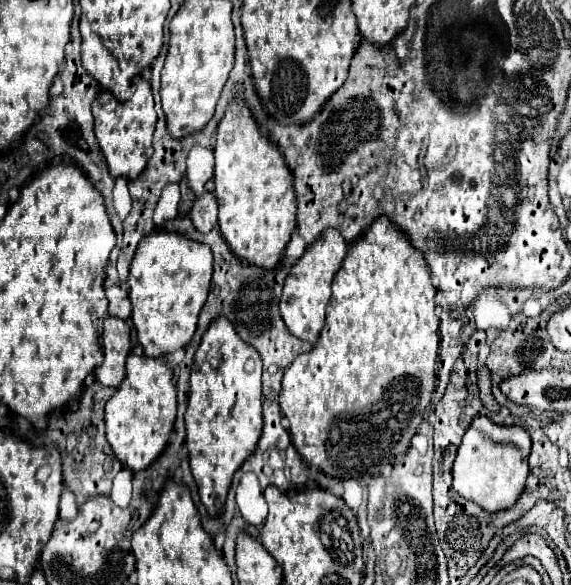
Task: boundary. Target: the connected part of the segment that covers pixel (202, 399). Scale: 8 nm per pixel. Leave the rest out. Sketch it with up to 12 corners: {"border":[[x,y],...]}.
{"border":[[225,317],[195,353],[191,473],[211,517],[261,435],[261,357]]}

